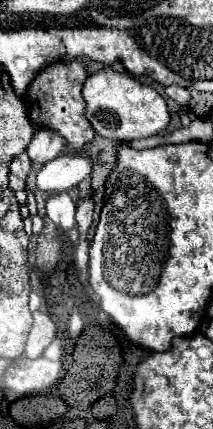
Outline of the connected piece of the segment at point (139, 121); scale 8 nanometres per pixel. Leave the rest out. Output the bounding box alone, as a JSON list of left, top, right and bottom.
[82,68,170,142]

